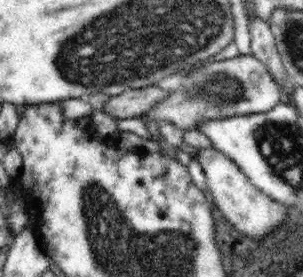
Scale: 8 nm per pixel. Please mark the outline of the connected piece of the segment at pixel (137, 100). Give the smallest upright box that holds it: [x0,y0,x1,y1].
[103,84,170,119]

